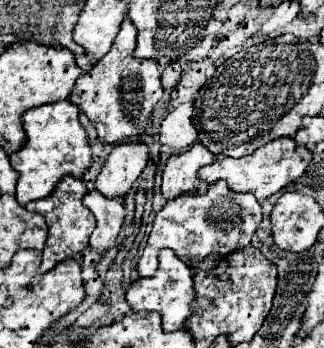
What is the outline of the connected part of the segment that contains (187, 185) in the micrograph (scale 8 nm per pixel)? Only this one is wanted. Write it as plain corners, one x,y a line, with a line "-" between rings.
196,143
180,155
172,155
164,167
162,175
162,195
164,199
174,199
182,193
206,193
208,185
198,179
198,169
210,165
214,155
202,145

